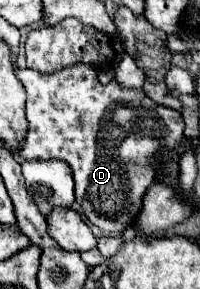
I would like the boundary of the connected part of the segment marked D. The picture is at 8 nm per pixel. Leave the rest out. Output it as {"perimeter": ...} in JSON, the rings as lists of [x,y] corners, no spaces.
{"perimeter":[[[88,65],[66,67],[52,75],[42,75],[32,69],[18,69],[16,77],[26,89],[26,121],[28,131],[22,147],[16,151],[20,159],[48,161],[62,159],[70,165],[76,181],[76,201],[80,203],[86,219],[106,233],[122,233],[142,207],[144,191],[154,183],[156,161],[154,157],[164,149],[174,149],[182,141],[184,123],[178,111],[158,105],[146,97],[142,89],[122,89],[116,81],[102,85],[98,75]]]}

